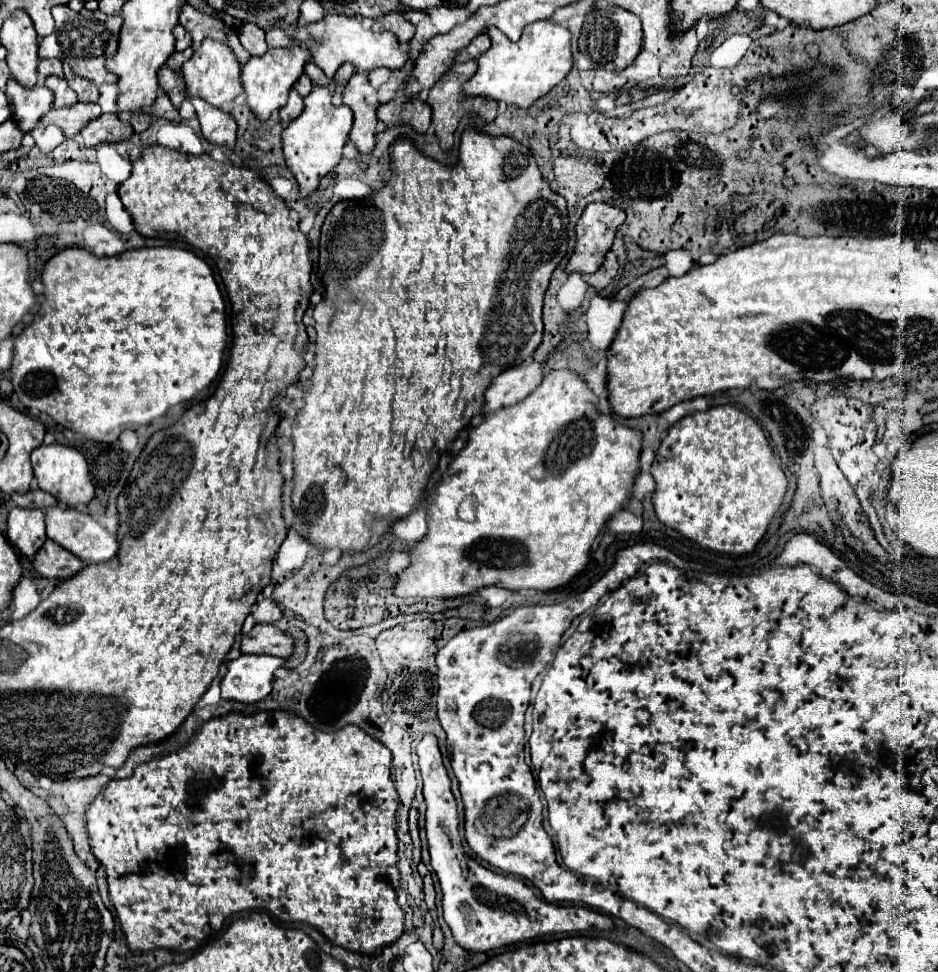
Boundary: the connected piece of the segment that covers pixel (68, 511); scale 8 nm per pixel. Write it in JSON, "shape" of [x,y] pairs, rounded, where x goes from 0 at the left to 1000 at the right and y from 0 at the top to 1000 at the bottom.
{"shape":[[[65,521],[50,523],[48,525],[48,539],[50,539],[50,551],[57,558],[61,558],[63,562],[71,564],[74,568],[78,568],[82,574],[86,574],[93,580],[114,578],[127,566],[125,553],[114,543],[110,543],[106,537],[101,537],[95,529],[82,527],[80,523],[65,523]]]}

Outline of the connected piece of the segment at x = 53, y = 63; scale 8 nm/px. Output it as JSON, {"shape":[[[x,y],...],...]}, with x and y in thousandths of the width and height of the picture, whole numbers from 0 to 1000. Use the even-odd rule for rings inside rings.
{"shape":[[[46,60],[42,62],[42,78],[44,80],[50,80],[50,78],[67,78],[67,70],[65,70],[65,64],[61,60]]]}

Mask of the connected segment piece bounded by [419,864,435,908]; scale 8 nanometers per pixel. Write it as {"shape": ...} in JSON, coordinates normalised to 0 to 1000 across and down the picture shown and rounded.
{"shape":[[[447,889],[447,899],[449,899],[451,909],[453,909],[453,928],[462,928],[457,932],[464,934],[464,914],[462,914],[462,905],[459,905],[459,899],[453,893],[453,889]]]}

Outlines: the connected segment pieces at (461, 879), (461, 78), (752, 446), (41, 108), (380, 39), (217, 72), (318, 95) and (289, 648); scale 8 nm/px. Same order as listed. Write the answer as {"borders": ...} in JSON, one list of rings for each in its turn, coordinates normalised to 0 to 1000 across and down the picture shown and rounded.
{"borders":[[[[453,755],[451,761],[445,765],[445,778],[447,778],[447,790],[449,790],[449,800],[451,800],[451,819],[455,825],[455,865],[459,891],[468,903],[468,909],[472,919],[472,944],[479,951],[483,965],[487,967],[489,973],[506,979],[519,979],[526,975],[534,975],[547,969],[575,965],[582,961],[594,961],[594,959],[624,959],[624,957],[649,957],[654,951],[649,942],[634,938],[630,934],[622,932],[594,932],[575,926],[562,909],[558,909],[551,903],[545,901],[534,901],[521,893],[511,891],[504,883],[500,883],[494,874],[487,874],[491,869],[489,858],[489,840],[487,840],[487,825],[481,815],[481,802],[477,798],[477,792],[470,782],[468,765],[464,755]]],[[[500,62],[496,66],[483,66],[481,70],[481,78],[474,78],[470,82],[464,84],[464,88],[457,93],[457,109],[462,111],[462,126],[464,126],[464,136],[468,140],[468,146],[474,154],[479,154],[483,150],[483,138],[487,132],[487,123],[498,117],[498,115],[506,115],[511,119],[515,119],[517,123],[526,123],[530,119],[530,103],[521,103],[515,99],[496,99],[491,88],[496,86],[496,82],[500,82],[509,72],[509,62]]],[[[760,418],[754,424],[741,424],[717,436],[698,465],[694,479],[700,504],[696,521],[700,533],[739,556],[747,564],[769,570],[799,570],[816,551],[826,527],[839,508],[839,490],[835,488],[811,438],[784,418]]],[[[10,80],[5,97],[14,111],[14,123],[25,136],[33,136],[57,107],[57,95],[52,95],[50,88],[39,86],[35,91],[27,91],[18,86],[16,80]]],[[[349,14],[342,23],[332,25],[329,29],[319,27],[314,39],[321,45],[327,45],[332,56],[334,56],[334,64],[353,80],[359,70],[368,64],[374,64],[381,72],[393,74],[400,68],[402,70],[415,70],[415,72],[425,72],[432,68],[432,64],[436,62],[436,56],[430,53],[425,49],[423,37],[419,33],[398,33],[385,27],[385,21],[381,16],[370,19],[364,14]]],[[[219,39],[216,45],[208,51],[208,56],[195,66],[195,80],[199,84],[201,99],[212,99],[225,109],[240,109],[244,107],[253,97],[259,95],[257,86],[257,66],[253,64],[248,51],[231,41]]],[[[336,88],[325,101],[325,113],[321,115],[321,119],[317,123],[310,123],[300,140],[306,171],[319,187],[321,202],[329,202],[340,191],[340,185],[361,169],[364,154],[370,146],[374,130],[376,115],[370,109],[355,109],[353,95],[344,88]]],[[[272,642],[270,648],[257,656],[259,673],[291,673],[308,677],[314,669],[314,658],[291,642]]]]}

